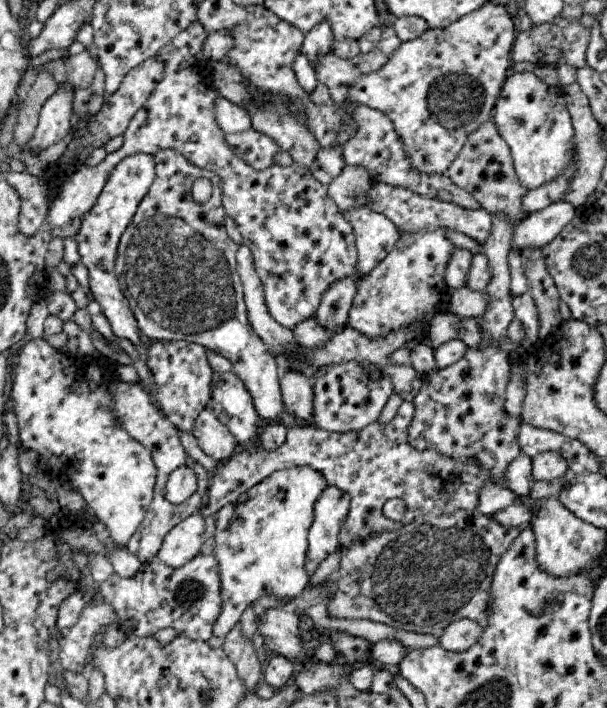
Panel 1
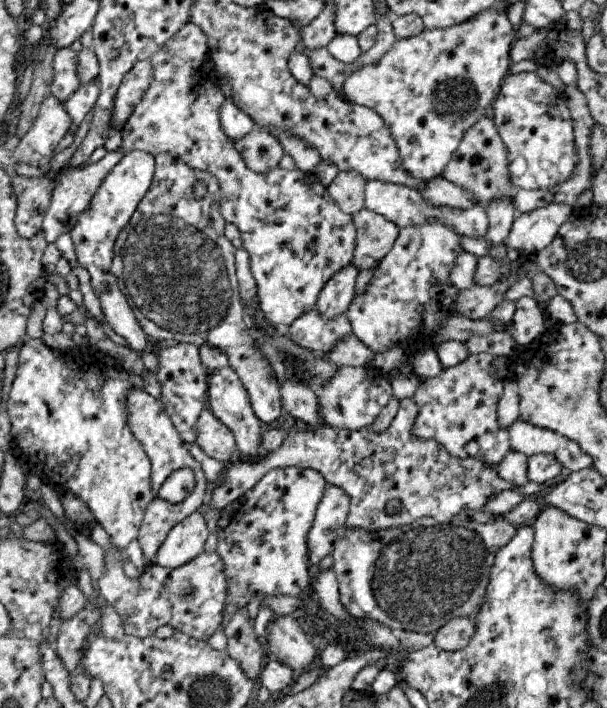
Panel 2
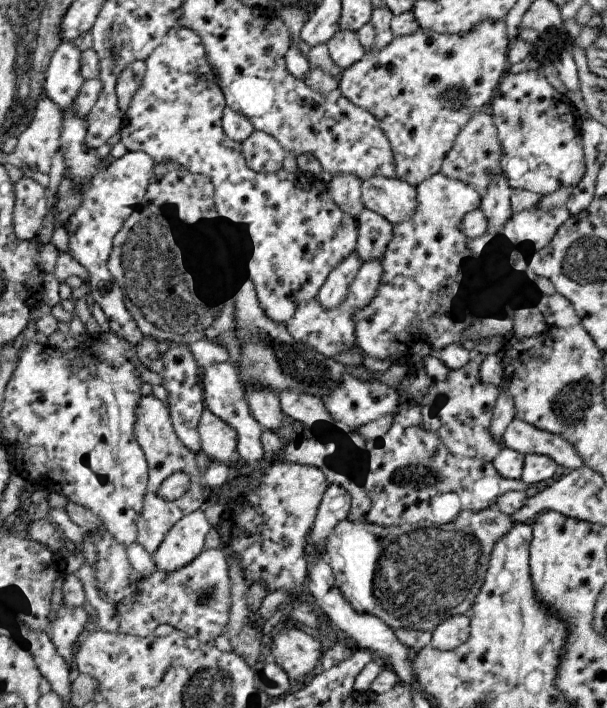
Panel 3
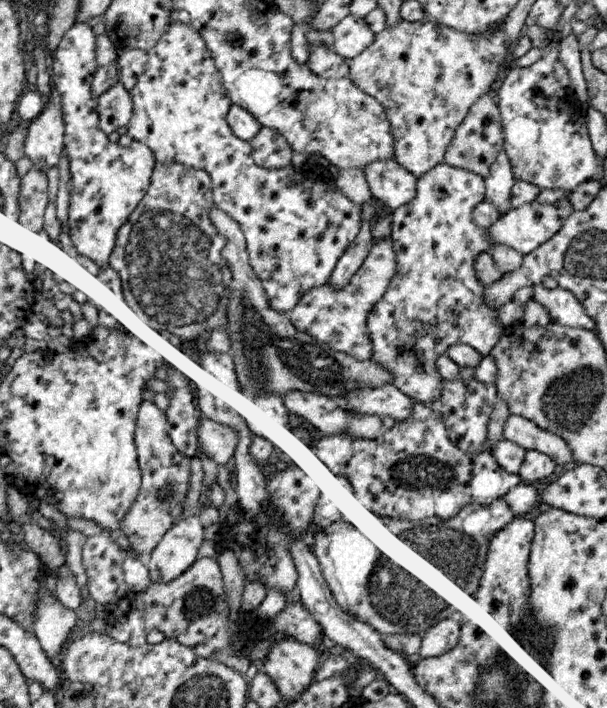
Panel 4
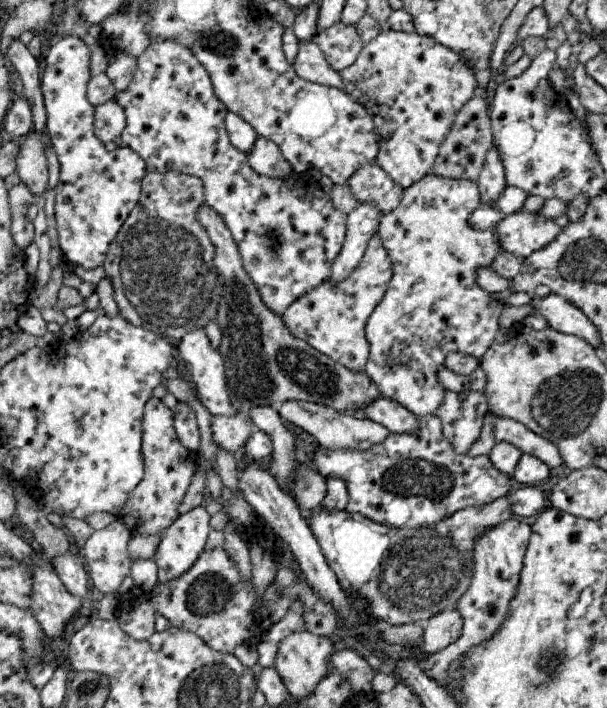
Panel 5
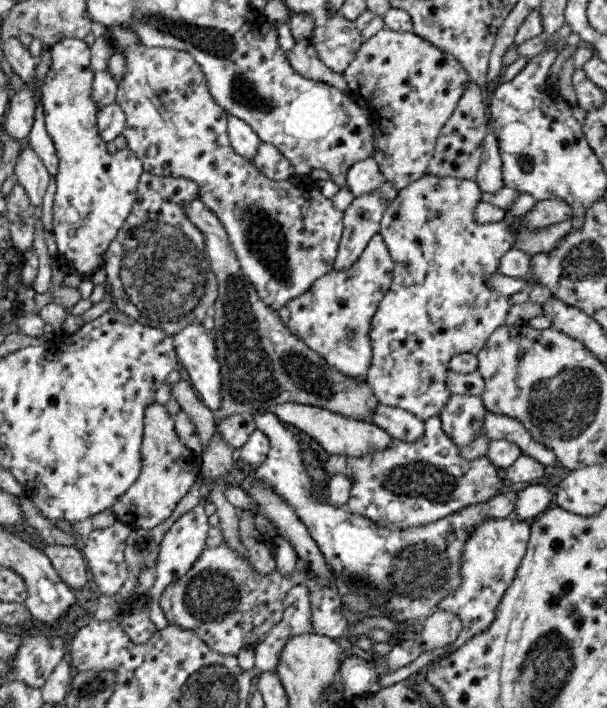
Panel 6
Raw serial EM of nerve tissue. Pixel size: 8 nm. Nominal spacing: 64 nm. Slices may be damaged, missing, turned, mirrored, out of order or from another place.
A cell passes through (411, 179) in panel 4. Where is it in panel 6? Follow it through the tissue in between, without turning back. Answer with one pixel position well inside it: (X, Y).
(363, 178)

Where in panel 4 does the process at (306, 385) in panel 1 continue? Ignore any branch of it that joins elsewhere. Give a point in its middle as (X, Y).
(323, 412)

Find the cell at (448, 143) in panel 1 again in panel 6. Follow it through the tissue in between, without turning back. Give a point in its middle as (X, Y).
(409, 88)

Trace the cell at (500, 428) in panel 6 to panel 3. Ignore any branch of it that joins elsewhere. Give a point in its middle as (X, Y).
(523, 438)

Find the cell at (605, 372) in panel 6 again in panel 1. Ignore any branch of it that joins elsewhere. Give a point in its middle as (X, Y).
(558, 383)

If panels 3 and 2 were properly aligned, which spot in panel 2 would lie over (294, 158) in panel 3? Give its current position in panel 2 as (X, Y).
(294, 158)

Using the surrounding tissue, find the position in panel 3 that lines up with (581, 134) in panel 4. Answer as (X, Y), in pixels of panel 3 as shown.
(576, 141)

